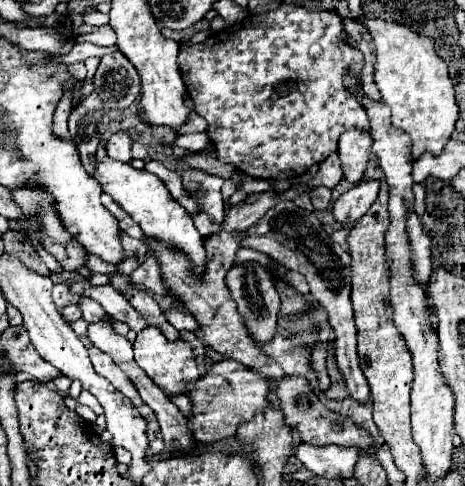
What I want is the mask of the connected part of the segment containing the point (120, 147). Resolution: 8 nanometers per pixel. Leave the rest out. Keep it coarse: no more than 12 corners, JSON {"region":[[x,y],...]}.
{"region":[[115,132],[107,140],[113,160],[131,162],[131,138]]}

